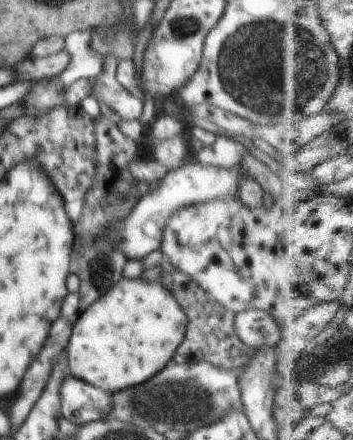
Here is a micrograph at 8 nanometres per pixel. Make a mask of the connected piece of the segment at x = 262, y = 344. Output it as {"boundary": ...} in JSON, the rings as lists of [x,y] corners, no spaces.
{"boundary":[[[250,309],[235,315],[236,334],[244,344],[257,350],[276,348],[280,342],[280,327],[276,319],[262,309]]]}

